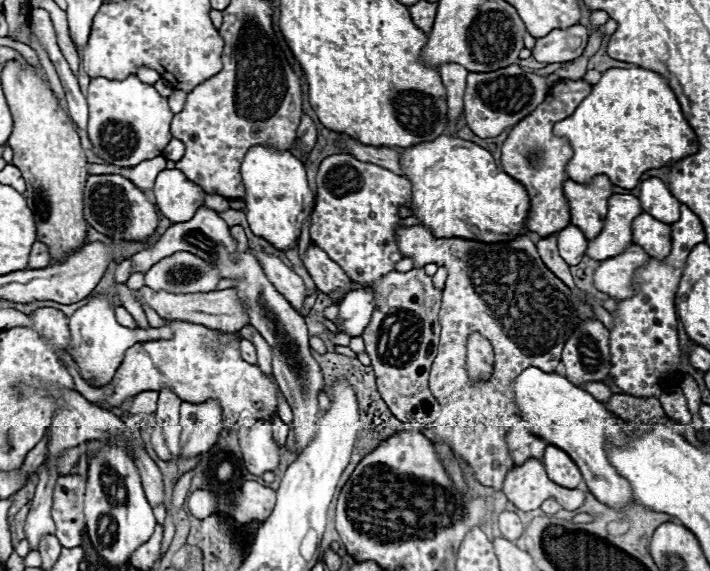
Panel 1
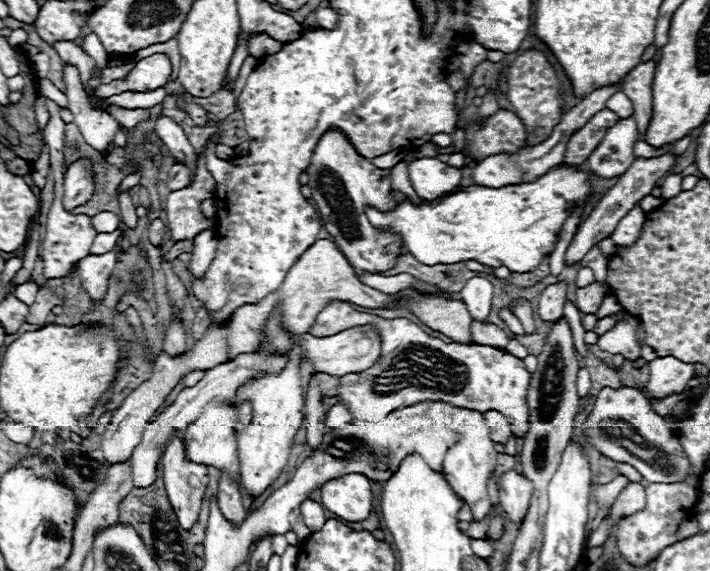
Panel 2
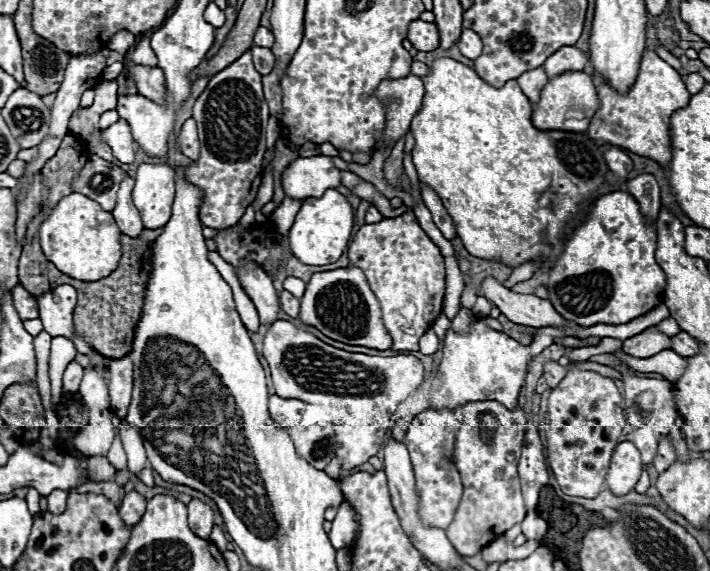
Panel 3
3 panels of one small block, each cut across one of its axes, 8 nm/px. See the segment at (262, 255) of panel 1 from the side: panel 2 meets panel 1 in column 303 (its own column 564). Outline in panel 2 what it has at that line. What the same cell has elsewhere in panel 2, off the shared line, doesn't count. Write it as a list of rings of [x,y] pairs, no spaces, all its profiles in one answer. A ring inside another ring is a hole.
[[[556,282],[556,284],[550,284],[542,296],[540,296],[540,302],[538,302],[538,314],[542,316],[544,322],[554,322],[558,318],[562,318],[562,310],[564,310],[564,304],[566,304],[566,292],[568,292],[568,286],[566,282]]]

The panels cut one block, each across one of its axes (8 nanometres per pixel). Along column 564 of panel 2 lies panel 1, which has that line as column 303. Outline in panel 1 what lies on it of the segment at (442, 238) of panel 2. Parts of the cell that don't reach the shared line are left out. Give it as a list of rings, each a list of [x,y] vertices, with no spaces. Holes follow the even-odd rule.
[[[252,146],[240,166],[246,188],[246,218],[256,236],[266,238],[280,250],[290,250],[298,244],[302,222],[310,216],[314,200],[308,186],[304,164],[290,154],[290,150],[276,150],[268,146]]]

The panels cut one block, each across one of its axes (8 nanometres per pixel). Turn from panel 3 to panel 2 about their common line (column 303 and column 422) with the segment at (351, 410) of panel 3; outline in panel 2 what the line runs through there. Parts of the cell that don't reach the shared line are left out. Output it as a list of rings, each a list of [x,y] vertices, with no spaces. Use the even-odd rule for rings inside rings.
[[[332,302],[316,318],[310,328],[314,336],[338,334],[338,330],[348,330],[350,326],[374,322],[382,334],[382,354],[378,362],[360,372],[360,378],[342,378],[336,390],[336,398],[342,400],[354,418],[358,420],[378,420],[386,418],[398,406],[410,406],[422,400],[442,400],[452,406],[472,408],[478,412],[502,410],[506,414],[512,436],[522,438],[530,430],[530,410],[528,410],[528,384],[532,374],[526,370],[524,362],[506,350],[482,344],[460,344],[442,342],[426,334],[420,326],[406,318],[378,318],[362,314],[350,308],[350,302]]]

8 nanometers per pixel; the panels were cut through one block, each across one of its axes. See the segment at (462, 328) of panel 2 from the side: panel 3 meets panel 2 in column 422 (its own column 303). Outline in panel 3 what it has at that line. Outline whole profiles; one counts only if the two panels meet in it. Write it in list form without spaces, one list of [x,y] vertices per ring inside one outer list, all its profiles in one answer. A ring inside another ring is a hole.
[[[346,266],[346,268],[314,274],[300,300],[300,320],[304,324],[318,328],[328,338],[334,338],[344,344],[366,346],[366,348],[376,348],[376,350],[388,350],[392,346],[392,338],[388,336],[382,324],[376,296],[372,294],[364,278],[364,272],[356,266]]]

